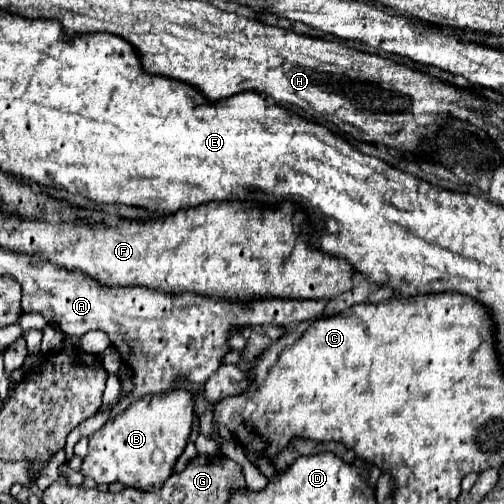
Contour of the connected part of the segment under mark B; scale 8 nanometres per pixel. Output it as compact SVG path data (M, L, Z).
M176 388L176 390L168 392L168 396L146 396L144 400L138 400L136 404L132 404L132 408L128 408L128 412L124 412L124 416L118 416L116 420L106 422L100 430L96 430L90 436L88 454L82 460L80 472L84 474L84 478L94 480L96 484L122 482L124 486L132 486L132 488L140 488L140 490L160 486L174 472L176 460L180 458L180 454L184 452L184 448L188 444L194 418L196 418L194 416L194 396L186 388Z

